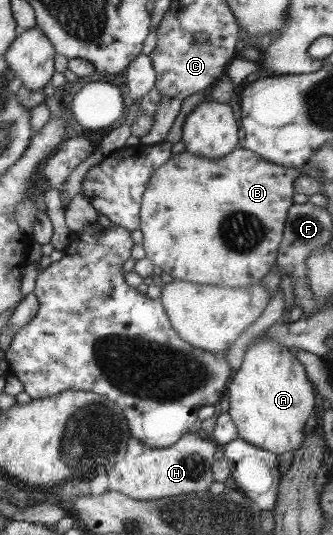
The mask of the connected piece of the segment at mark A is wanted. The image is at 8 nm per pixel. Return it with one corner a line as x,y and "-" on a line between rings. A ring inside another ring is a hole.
262,339
261,342
251,344
240,369
234,372
226,390
230,398
229,414
238,429
238,436
250,444
269,450
280,455
283,452
300,448
305,439
305,426
308,418
313,415
315,407
315,385
309,381
305,368
294,356
282,345
273,342
272,339

